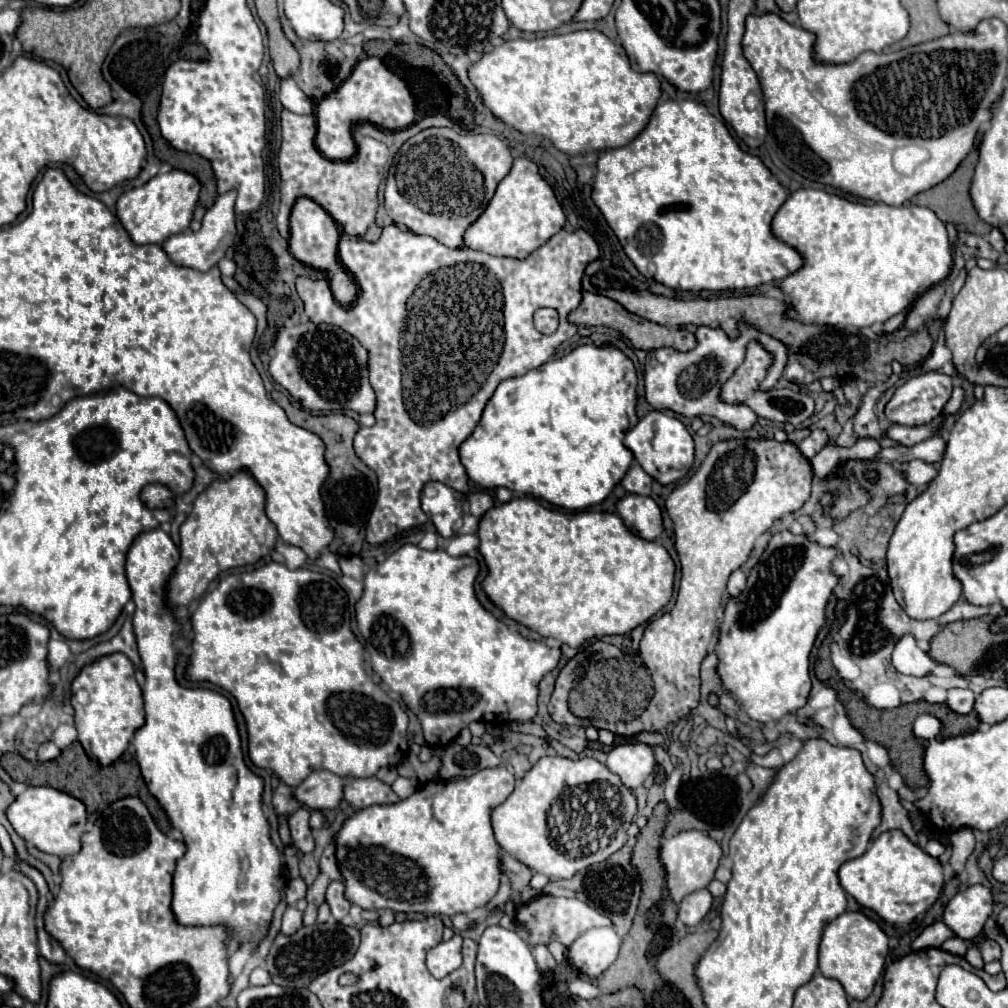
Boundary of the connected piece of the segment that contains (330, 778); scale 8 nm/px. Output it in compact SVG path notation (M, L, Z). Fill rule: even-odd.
M312 772L300 786L292 790L292 796L310 810L336 808L342 800L344 780L332 772Z

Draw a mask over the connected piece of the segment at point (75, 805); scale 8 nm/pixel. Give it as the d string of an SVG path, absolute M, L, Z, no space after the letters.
M30 786L16 796L14 804L10 804L6 814L14 830L38 850L56 854L60 858L80 852L82 836L86 832L86 806L82 800L68 796L66 792L60 792L52 786Z

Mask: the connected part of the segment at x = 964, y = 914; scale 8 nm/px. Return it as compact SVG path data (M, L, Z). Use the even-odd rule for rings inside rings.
M968 886L960 890L944 908L944 922L960 938L974 938L982 932L984 922L992 914L992 894L986 886Z

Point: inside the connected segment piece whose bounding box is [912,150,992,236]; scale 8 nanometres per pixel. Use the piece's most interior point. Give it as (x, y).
(951, 201)

